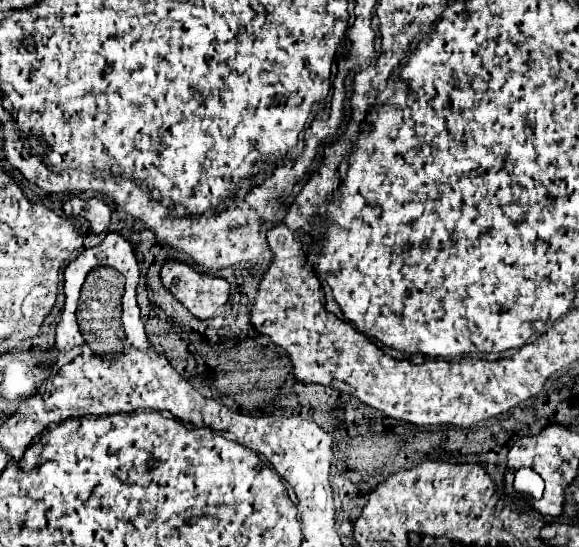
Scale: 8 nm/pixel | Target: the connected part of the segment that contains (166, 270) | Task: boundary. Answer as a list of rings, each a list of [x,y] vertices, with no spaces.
[[[166,262],[160,272],[164,288],[168,288],[198,320],[210,318],[228,302],[228,282],[216,276],[202,276],[182,262]]]

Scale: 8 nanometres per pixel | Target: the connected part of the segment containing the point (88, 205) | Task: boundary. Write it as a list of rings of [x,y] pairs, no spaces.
[[[74,198],[74,200],[70,200],[70,206],[72,206],[74,216],[82,216],[92,224],[94,234],[102,234],[108,228],[110,208],[100,198],[90,198],[90,200]]]

